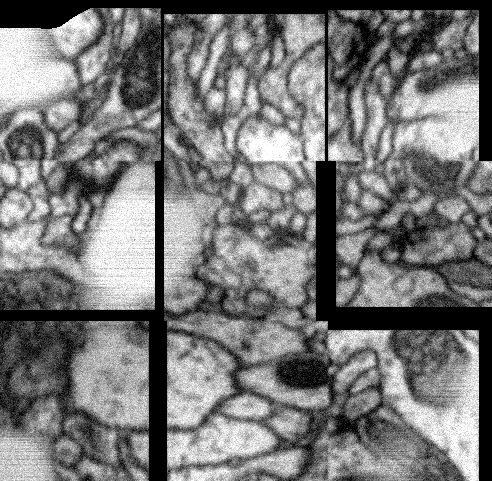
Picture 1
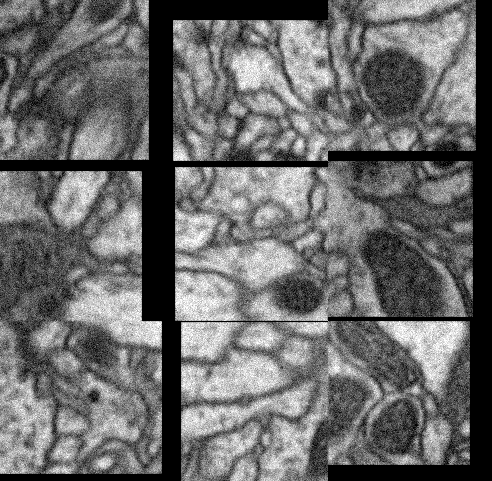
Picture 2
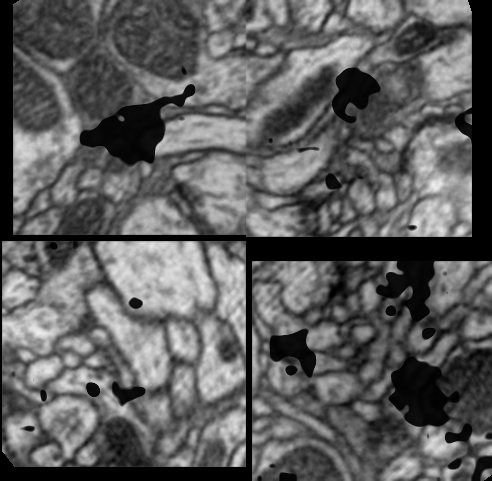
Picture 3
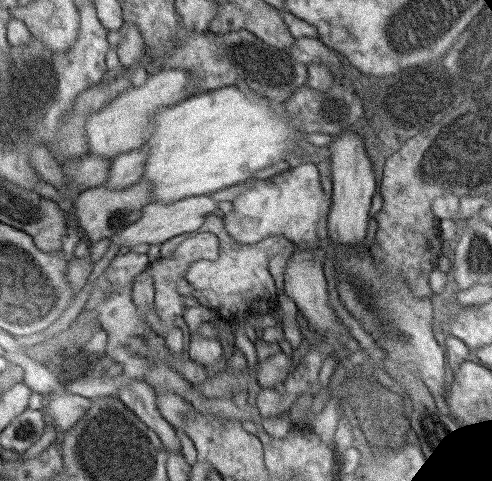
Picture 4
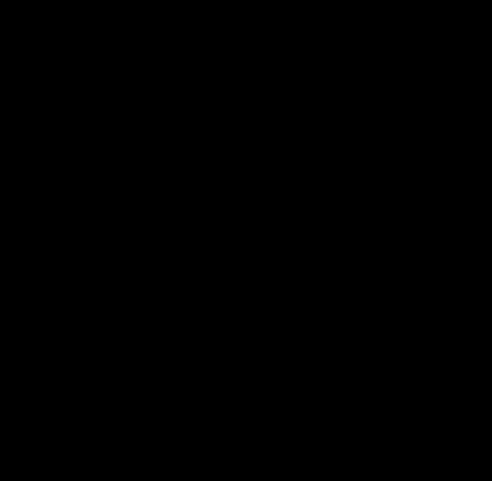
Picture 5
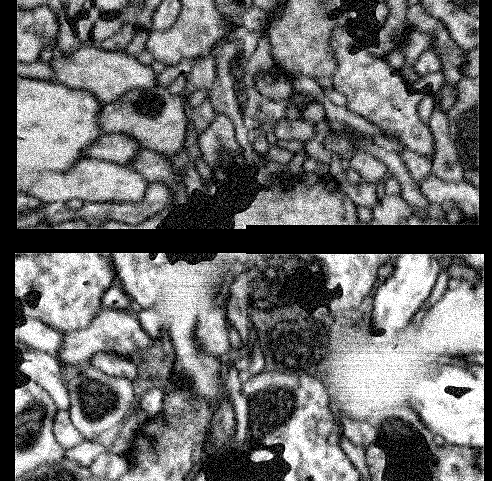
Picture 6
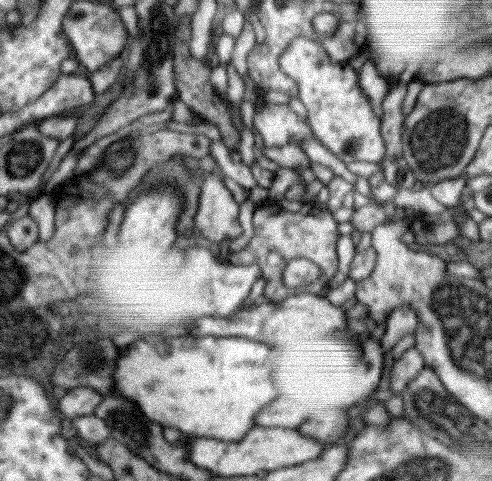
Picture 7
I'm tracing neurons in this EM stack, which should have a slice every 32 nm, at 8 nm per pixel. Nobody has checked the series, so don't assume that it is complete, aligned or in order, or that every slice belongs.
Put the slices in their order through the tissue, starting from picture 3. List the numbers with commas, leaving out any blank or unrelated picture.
3, 4, 6, 7, 2, 1

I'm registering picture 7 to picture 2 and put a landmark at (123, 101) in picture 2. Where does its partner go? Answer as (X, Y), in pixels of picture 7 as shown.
(182, 170)

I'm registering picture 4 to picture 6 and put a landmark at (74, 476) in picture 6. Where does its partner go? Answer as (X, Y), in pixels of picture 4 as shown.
(466, 183)

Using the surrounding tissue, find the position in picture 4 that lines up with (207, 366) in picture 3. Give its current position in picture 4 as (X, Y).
(102, 200)

